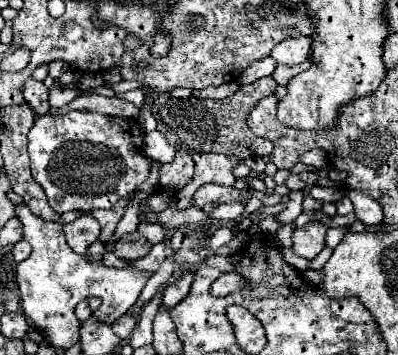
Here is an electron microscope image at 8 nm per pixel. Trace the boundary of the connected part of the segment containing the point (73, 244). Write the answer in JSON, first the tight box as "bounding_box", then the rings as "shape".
{"bounding_box":[63,215,101,255],"shape":[[[81,215],[77,217],[75,221],[63,225],[63,231],[65,231],[65,237],[67,237],[67,245],[75,251],[75,253],[81,253],[85,255],[87,247],[99,239],[99,233],[101,233],[101,227],[99,223],[95,221],[95,217],[91,215]]]}

